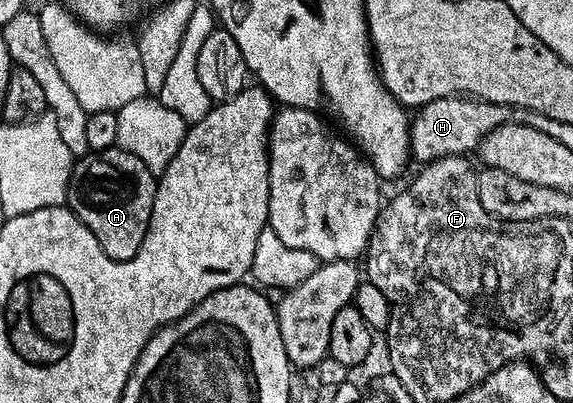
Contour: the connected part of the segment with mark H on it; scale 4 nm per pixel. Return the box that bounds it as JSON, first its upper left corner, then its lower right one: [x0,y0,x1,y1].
[408,96,510,162]

